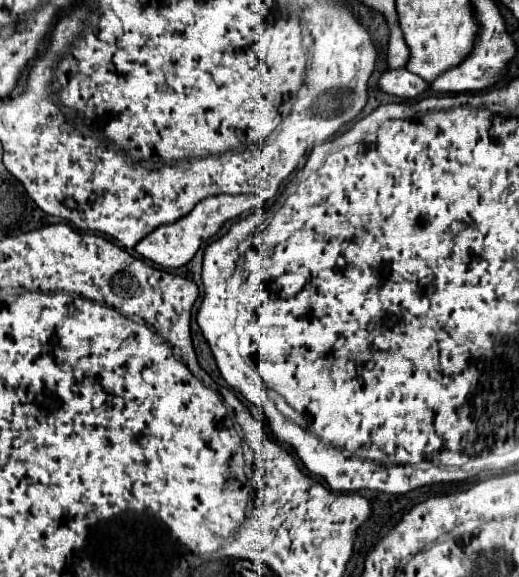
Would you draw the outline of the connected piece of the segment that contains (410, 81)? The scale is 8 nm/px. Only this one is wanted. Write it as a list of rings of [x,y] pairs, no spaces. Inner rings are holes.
[[[396,68],[396,70],[382,72],[382,76],[378,80],[378,88],[392,96],[416,98],[418,94],[428,90],[428,82],[424,82],[420,76],[408,72],[406,68]]]

